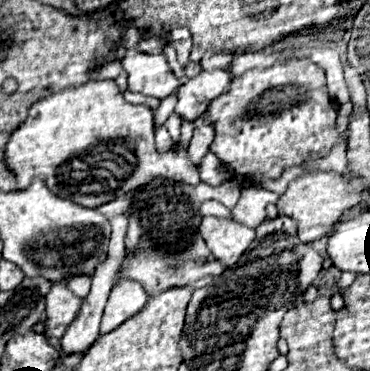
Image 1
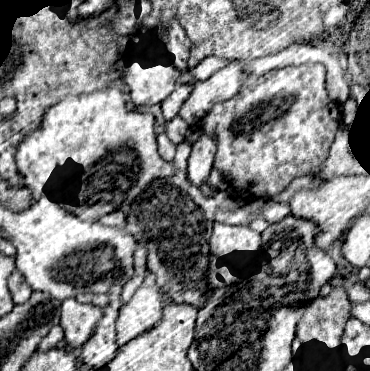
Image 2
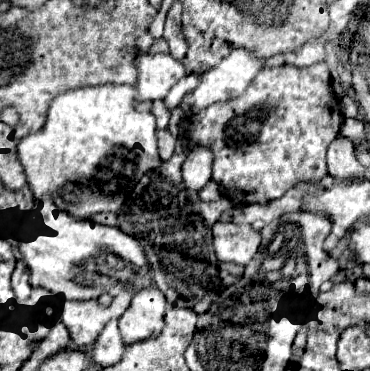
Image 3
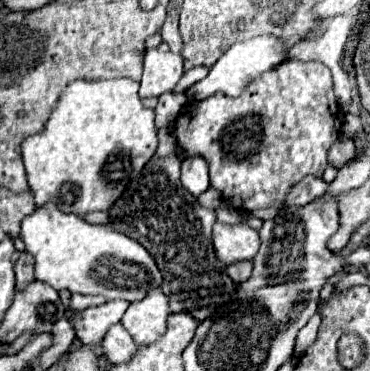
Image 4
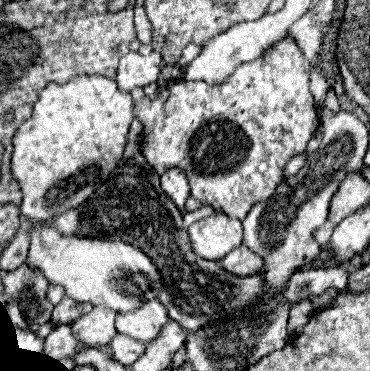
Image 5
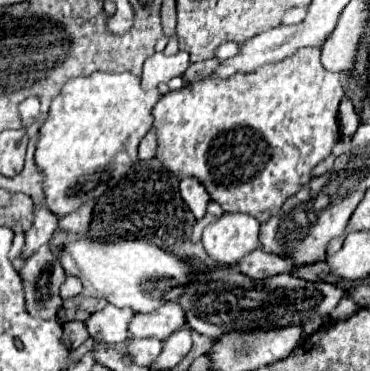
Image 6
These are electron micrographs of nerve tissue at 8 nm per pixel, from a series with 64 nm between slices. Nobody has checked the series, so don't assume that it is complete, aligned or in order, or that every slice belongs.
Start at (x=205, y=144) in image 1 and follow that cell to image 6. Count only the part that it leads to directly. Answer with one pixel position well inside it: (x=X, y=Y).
(x=195, y=195)

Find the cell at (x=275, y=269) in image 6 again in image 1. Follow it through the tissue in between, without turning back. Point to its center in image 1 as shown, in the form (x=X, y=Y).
(x=193, y=268)

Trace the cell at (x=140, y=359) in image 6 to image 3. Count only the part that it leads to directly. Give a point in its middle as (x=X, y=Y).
(x=109, y=348)

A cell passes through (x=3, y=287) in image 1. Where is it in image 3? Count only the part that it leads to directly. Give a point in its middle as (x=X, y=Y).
(x=20, y=277)

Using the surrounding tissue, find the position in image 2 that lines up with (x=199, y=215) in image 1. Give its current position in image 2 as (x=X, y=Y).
(x=206, y=223)

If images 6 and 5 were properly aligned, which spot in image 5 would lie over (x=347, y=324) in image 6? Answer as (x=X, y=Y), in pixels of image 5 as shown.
(x=335, y=314)

